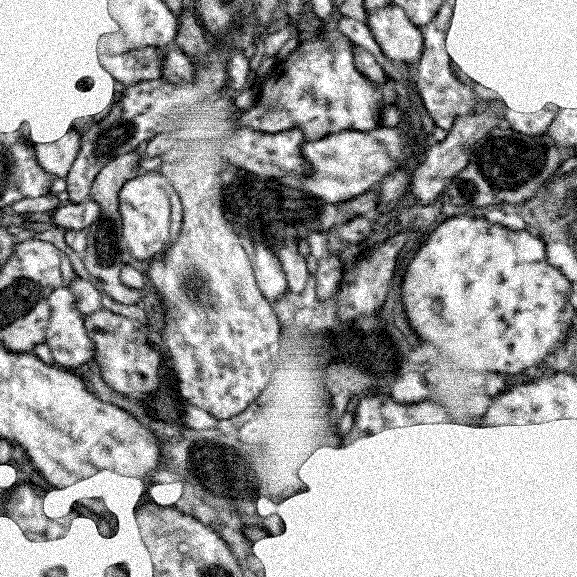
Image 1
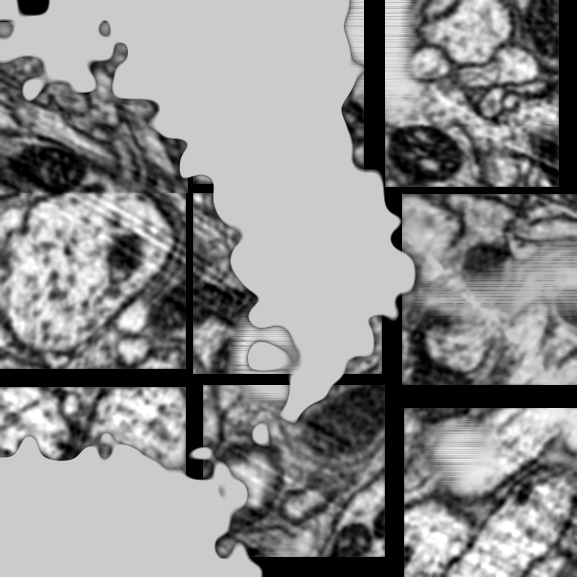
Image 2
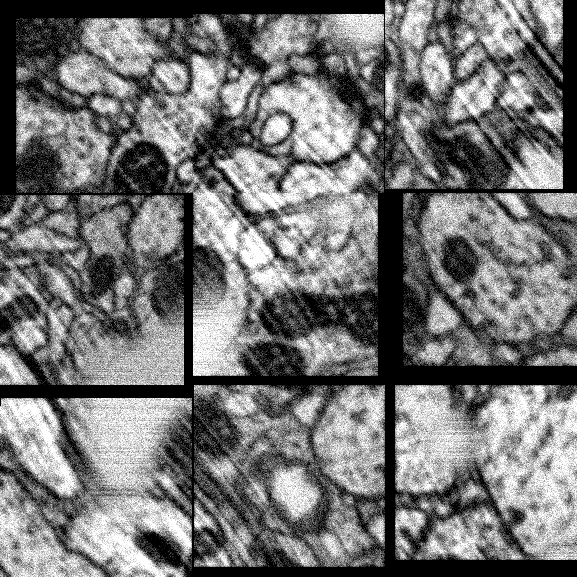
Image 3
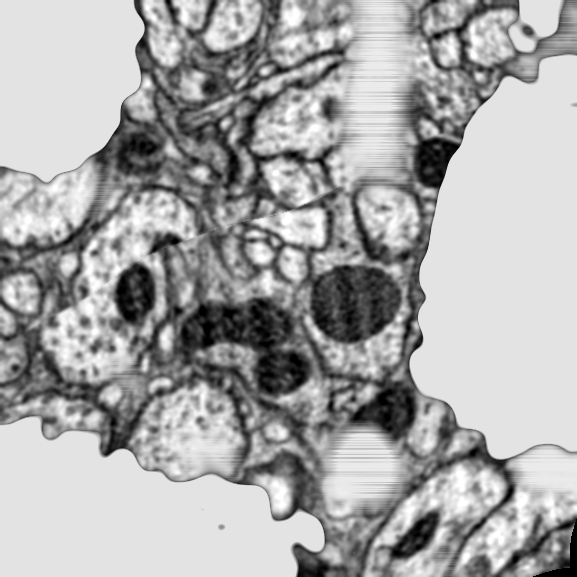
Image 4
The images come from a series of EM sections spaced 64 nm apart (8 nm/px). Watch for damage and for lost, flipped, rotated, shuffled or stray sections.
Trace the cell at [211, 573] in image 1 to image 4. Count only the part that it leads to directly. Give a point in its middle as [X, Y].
[431, 524]

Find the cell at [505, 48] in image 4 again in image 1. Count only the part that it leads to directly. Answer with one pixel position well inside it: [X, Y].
[128, 15]

